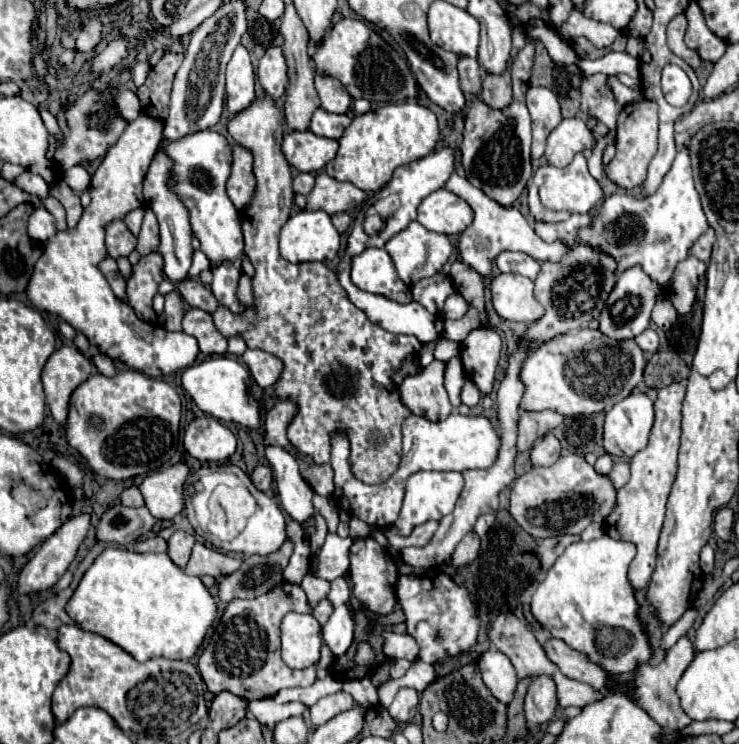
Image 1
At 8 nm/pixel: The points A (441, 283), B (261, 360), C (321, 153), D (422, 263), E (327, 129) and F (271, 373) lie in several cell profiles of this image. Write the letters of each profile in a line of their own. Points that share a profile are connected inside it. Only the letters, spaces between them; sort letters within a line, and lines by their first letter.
A
B F
C
D
E

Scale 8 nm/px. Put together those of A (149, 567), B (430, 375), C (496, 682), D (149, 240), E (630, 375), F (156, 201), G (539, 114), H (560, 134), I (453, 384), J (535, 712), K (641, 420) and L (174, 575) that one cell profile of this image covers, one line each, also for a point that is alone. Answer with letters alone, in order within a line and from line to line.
A L
B
C
D
E
F
G
H
I
J
K

